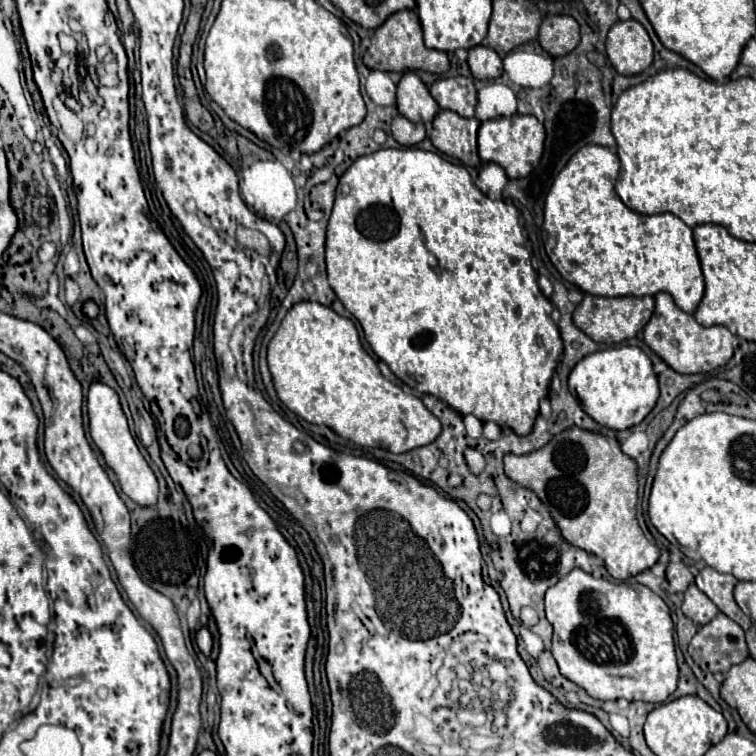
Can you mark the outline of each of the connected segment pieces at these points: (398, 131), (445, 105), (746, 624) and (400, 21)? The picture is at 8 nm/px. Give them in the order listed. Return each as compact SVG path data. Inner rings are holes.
M396 116L392 120L392 136L400 146L416 146L424 140L424 126L414 124L404 116Z
M466 76L440 78L430 86L430 94L442 110L452 110L464 118L474 118L476 108L476 88Z
M702 568L696 576L696 586L720 608L720 612L724 612L730 620L734 620L736 624L740 624L744 630L750 628L750 618L738 608L738 604L734 602L732 590L736 586L736 578L732 574L720 574L714 568Z
M400 10L392 14L372 36L372 44L364 54L364 64L370 70L382 72L408 72L408 70L424 70L432 74L444 74L450 68L448 56L440 50L430 50L422 40L422 26L418 14L412 10Z

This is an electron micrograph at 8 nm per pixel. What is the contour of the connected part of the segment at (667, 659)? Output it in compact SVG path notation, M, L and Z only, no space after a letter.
M576 568L546 592L546 618L554 626L552 654L560 672L596 700L642 700L662 704L678 686L674 624L666 602L636 582L608 582Z

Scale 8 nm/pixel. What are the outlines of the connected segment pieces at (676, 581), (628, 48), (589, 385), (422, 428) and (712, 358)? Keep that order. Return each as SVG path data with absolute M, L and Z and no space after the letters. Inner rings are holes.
M670 562L666 568L666 580L670 582L672 592L684 592L694 582L694 576L686 564Z
M630 18L626 22L618 20L610 32L608 32L608 38L606 38L606 54L608 54L608 60L612 62L614 70L618 74L624 74L624 76L630 76L630 74L640 74L644 72L650 64L652 64L652 54L654 54L654 46L652 46L652 40L648 36L648 32L644 30L644 26Z
M618 346L586 356L570 372L568 386L576 392L588 416L612 430L628 430L640 424L660 398L652 362L638 346Z
M298 302L288 310L280 328L268 344L268 368L280 402L312 424L326 424L338 436L352 440L360 446L384 448L394 454L426 446L440 434L440 420L422 404L422 400L400 386L386 380L370 354L362 348L356 324L338 316L332 308L318 302Z
M658 292L656 296L656 310L650 322L644 328L644 342L656 352L672 370L680 374L698 374L708 372L718 366L724 366L732 358L739 340L730 334L724 326L700 326L692 314L680 310L672 296L666 292Z

